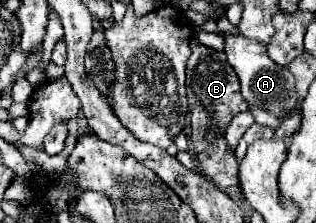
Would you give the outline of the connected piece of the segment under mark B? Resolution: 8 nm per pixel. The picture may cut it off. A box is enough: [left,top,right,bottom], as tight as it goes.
[187,39,249,189]

